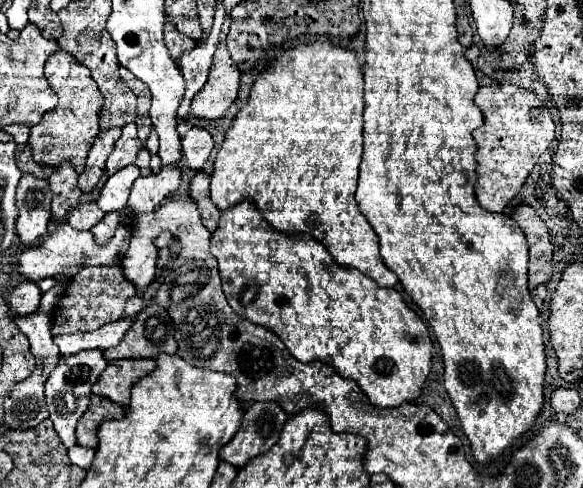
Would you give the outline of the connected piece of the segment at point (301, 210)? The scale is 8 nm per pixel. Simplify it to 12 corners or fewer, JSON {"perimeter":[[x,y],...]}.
{"perimeter":[[327,41],[255,79],[215,159],[251,201],[379,287],[355,203],[363,73]]}

